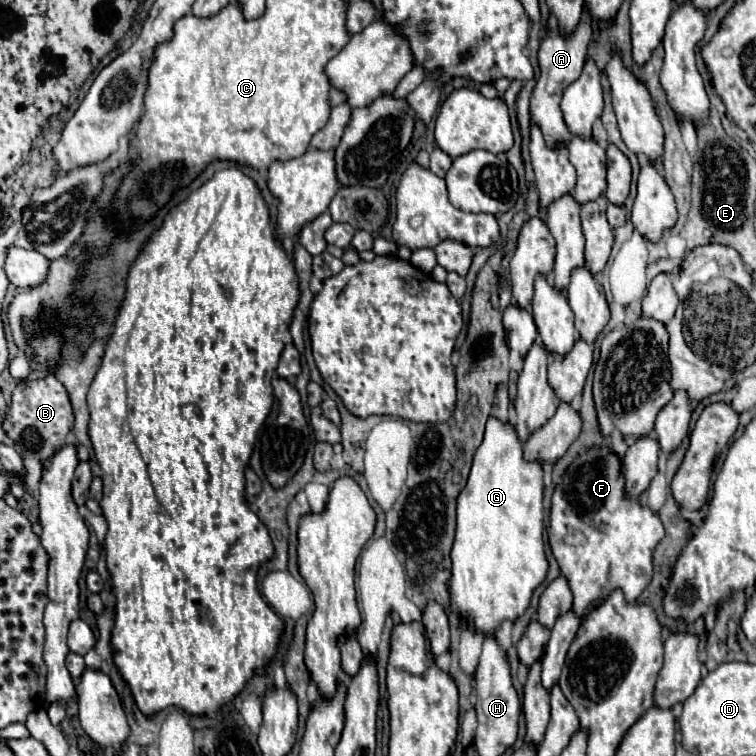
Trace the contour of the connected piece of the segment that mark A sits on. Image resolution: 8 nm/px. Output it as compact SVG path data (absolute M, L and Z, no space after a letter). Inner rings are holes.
M583 10L581 22L579 22L579 26L577 26L577 30L573 32L571 38L563 38L555 30L541 42L541 48L539 48L539 70L541 70L541 74L539 74L537 86L531 92L531 122L541 128L547 148L555 148L559 144L567 146L569 140L571 140L571 134L567 132L567 126L563 122L559 102L561 102L563 90L581 76L583 64L587 60L589 42L591 42L591 24L589 24L587 10Z

